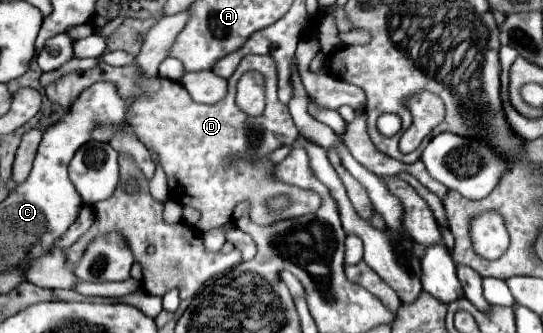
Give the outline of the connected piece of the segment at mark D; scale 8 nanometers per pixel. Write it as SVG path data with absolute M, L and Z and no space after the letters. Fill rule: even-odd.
M244 56L236 72L228 78L226 98L216 104L194 102L182 84L172 82L168 78L158 76L152 80L144 80L144 78L138 78L138 70L134 70L134 66L114 68L102 60L86 72L70 72L70 74L64 74L60 80L48 84L46 96L64 108L70 108L70 104L78 98L82 90L86 90L88 86L100 80L114 82L124 98L126 96L134 98L134 102L130 104L130 114L126 116L124 124L132 126L136 136L148 148L156 150L168 178L170 196L172 194L188 196L188 198L176 198L176 200L182 206L198 208L202 216L216 216L216 224L214 224L216 228L228 222L228 216L234 212L234 206L242 200L250 200L254 204L266 206L270 198L288 196L290 206L286 206L282 214L290 214L290 216L282 216L282 218L298 218L302 214L314 212L320 206L318 194L310 190L300 190L294 186L254 186L254 182L220 182L220 162L224 162L226 156L240 154L248 160L254 160L254 154L256 154L260 160L266 160L268 152L284 144L294 144L299 136L288 106L278 100L277 68L272 56ZM252 70L264 74L266 110L260 118L244 116L242 110L234 104L236 82L240 80L244 72L252 72Z

